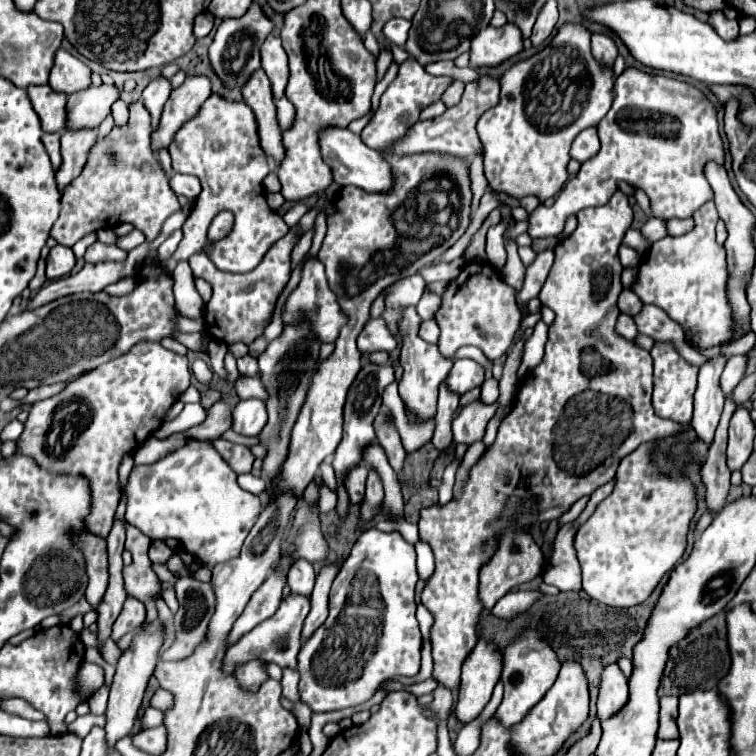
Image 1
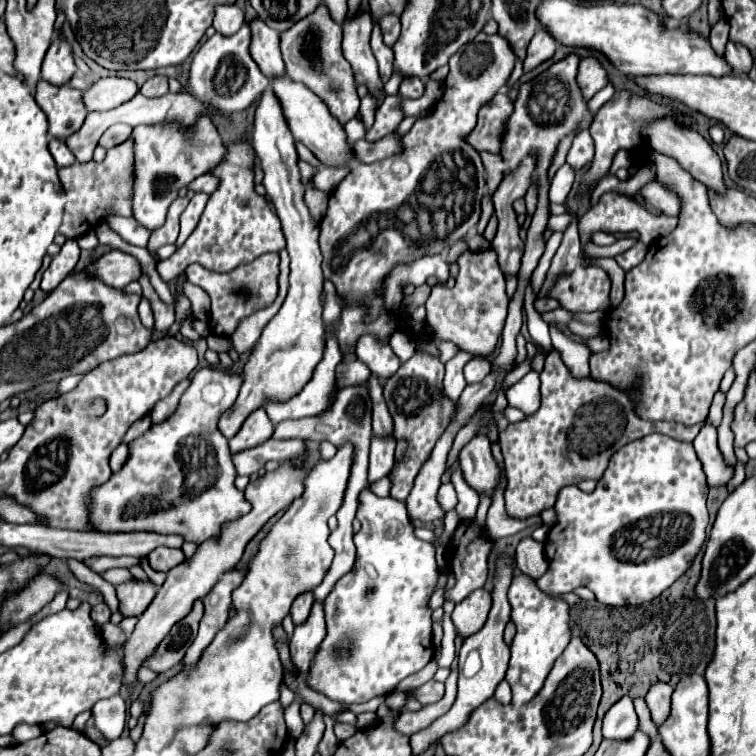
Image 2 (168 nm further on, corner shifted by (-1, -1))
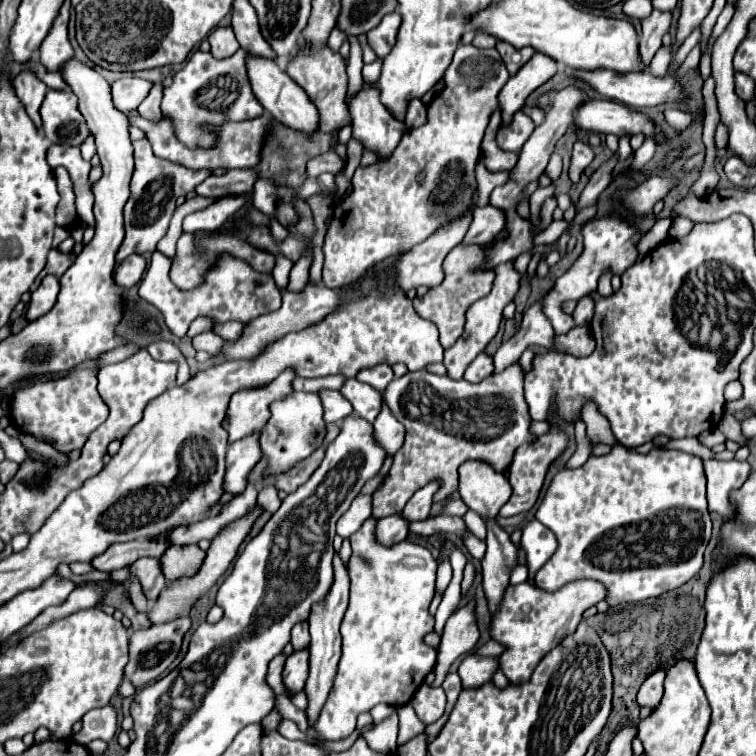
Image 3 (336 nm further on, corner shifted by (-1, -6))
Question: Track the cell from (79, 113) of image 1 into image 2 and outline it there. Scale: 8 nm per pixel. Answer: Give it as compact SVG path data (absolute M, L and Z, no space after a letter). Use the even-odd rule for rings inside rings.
M106 77L106 79L98 79L84 93L84 103L88 111L108 111L130 101L138 91L140 89L132 79Z

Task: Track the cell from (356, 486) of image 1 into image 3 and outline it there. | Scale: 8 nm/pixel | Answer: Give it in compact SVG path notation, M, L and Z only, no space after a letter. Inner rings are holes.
M370 516L362 524L362 528L350 536L352 556L348 560L348 572L352 578L352 588L350 604L340 626L342 658L338 664L332 694L328 696L328 702L324 704L322 714L314 726L326 740L348 738L356 728L358 714L372 710L380 702L386 702L394 708L410 702L416 688L420 688L428 672L432 672L436 666L436 650L432 646L426 646L424 642L424 636L434 628L434 618L430 616L428 608L434 598L436 560L430 550L412 542L398 542L392 546L380 544L376 540L376 522L378 520Z

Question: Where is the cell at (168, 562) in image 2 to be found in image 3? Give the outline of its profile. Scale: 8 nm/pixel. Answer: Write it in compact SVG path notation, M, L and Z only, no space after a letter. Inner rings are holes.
M192 544L192 546L180 546L180 548L168 548L160 556L160 568L166 580L176 580L180 576L192 576L200 568L204 560L204 552Z

